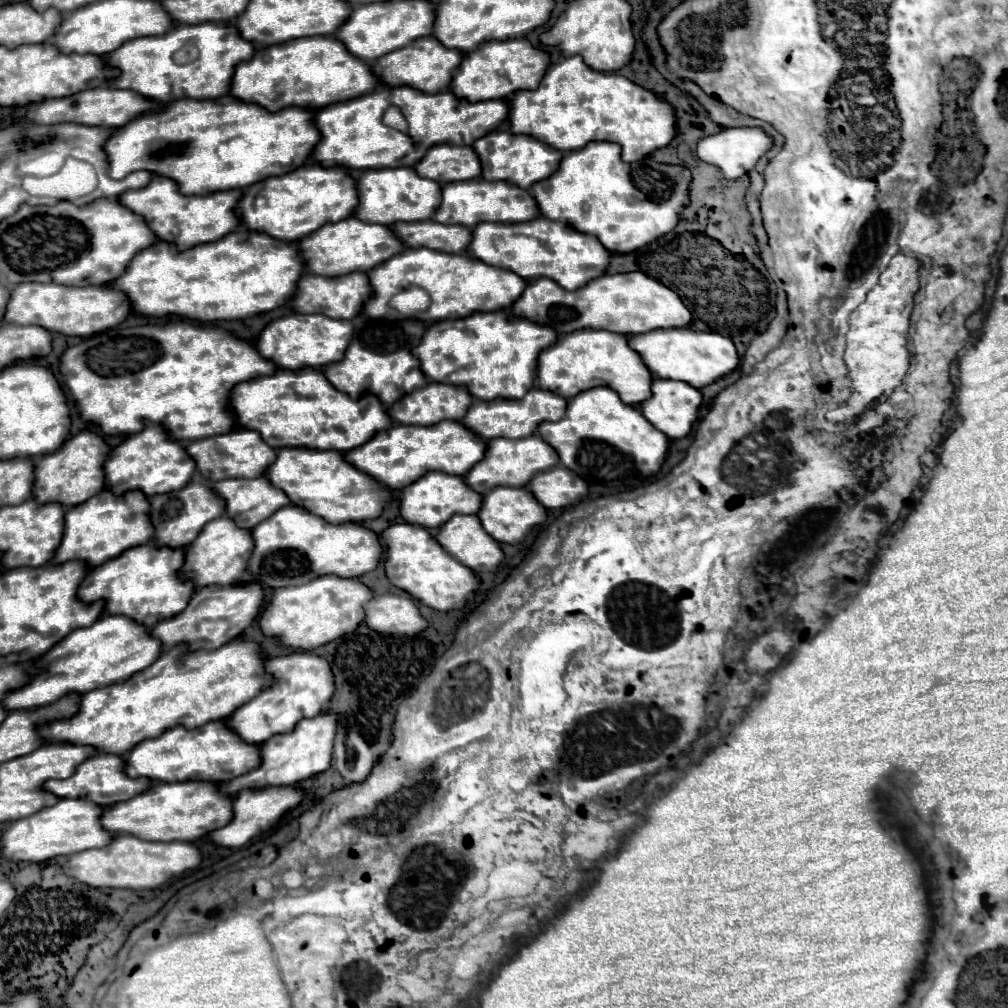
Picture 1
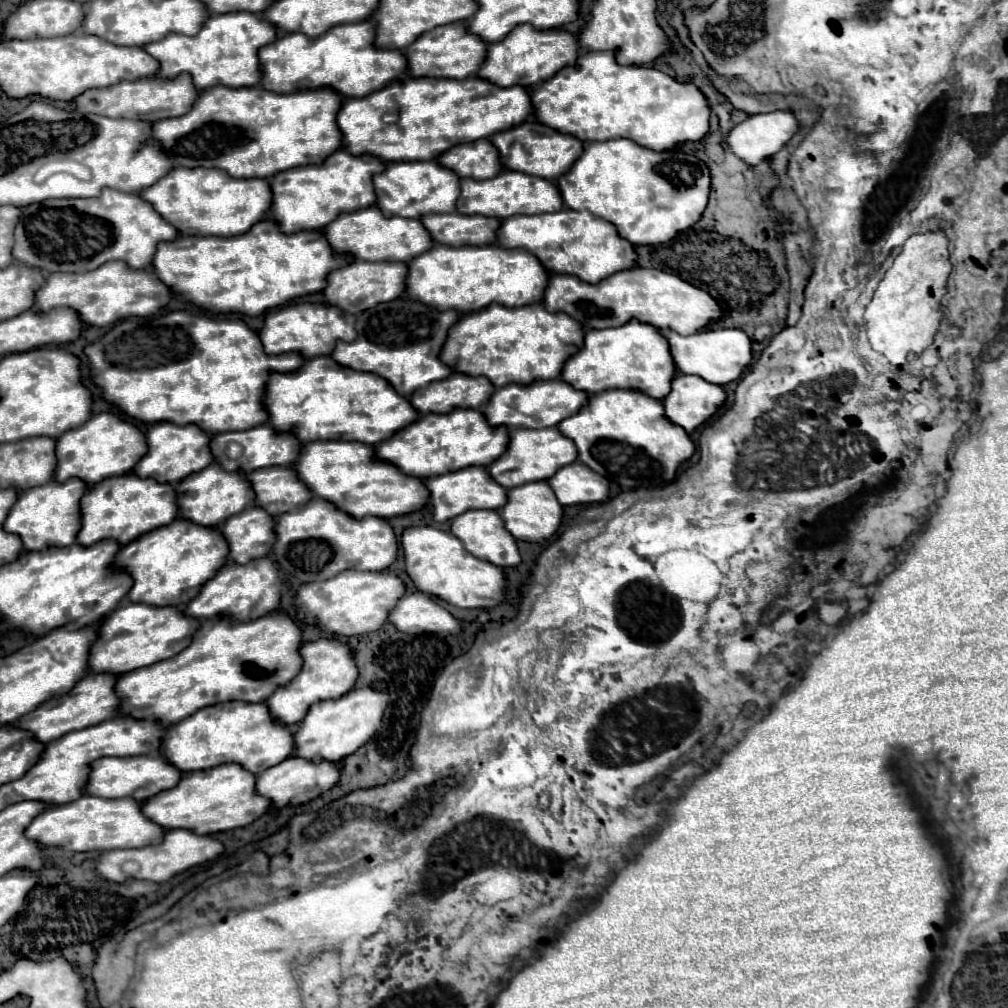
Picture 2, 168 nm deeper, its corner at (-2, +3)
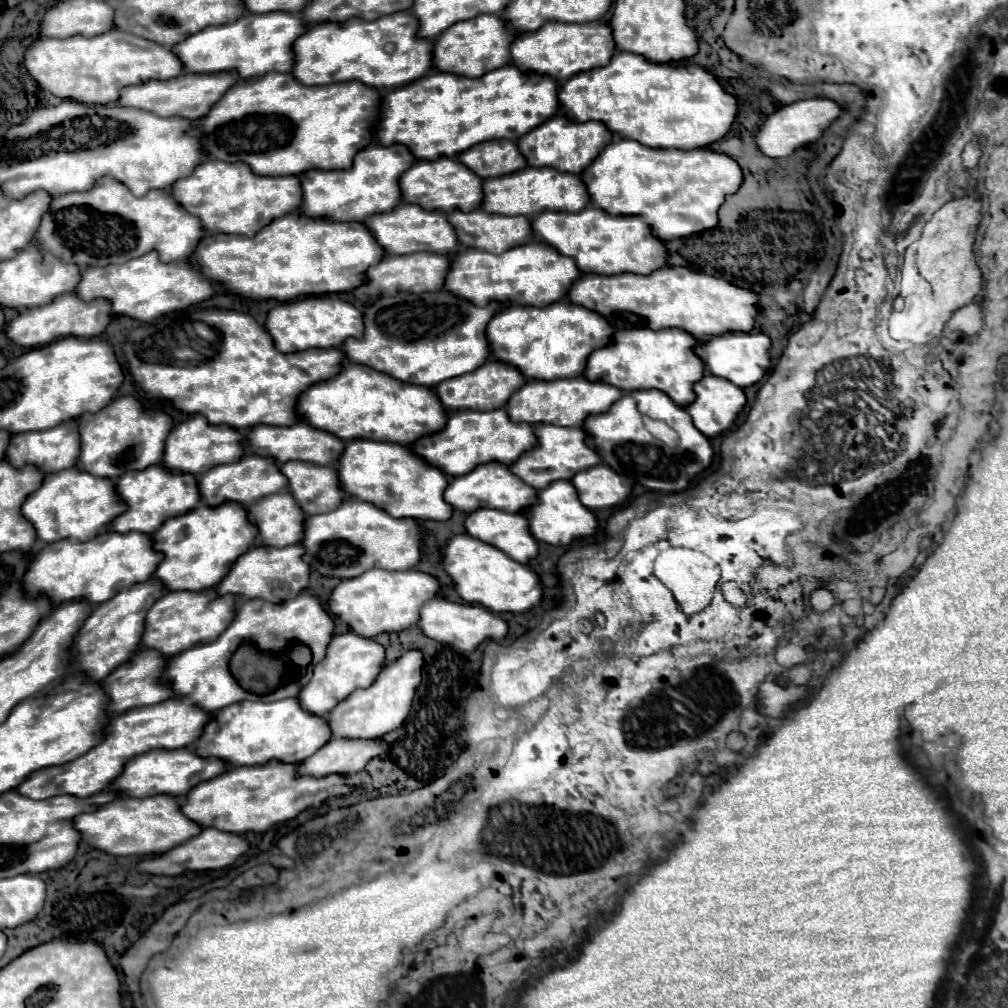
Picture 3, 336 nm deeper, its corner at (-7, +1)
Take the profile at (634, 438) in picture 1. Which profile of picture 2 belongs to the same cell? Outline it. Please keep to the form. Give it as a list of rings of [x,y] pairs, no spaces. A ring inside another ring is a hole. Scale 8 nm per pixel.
[[[608,389],[606,393],[590,395],[578,413],[562,419],[556,427],[574,441],[578,461],[624,489],[672,483],[678,465],[694,453],[694,443],[682,427],[672,425],[664,417],[664,407],[658,399],[628,389]]]

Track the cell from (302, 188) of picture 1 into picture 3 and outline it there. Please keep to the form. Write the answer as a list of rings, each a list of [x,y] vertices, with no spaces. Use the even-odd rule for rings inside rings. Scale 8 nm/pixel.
[[[373,143],[359,151],[355,155],[351,169],[335,169],[335,171],[319,171],[311,169],[301,175],[303,181],[303,213],[309,217],[327,217],[333,221],[363,221],[365,217],[377,215],[377,213],[389,213],[401,203],[401,191],[399,191],[399,179],[403,171],[407,171],[415,163],[415,155],[405,145],[379,145]]]

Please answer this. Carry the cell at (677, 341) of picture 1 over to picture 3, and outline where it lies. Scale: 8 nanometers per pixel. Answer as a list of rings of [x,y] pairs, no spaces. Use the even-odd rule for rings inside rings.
[[[725,333],[721,337],[713,337],[711,341],[697,345],[695,353],[707,363],[711,375],[725,377],[737,387],[749,387],[759,383],[771,367],[769,349],[771,339],[765,333]]]

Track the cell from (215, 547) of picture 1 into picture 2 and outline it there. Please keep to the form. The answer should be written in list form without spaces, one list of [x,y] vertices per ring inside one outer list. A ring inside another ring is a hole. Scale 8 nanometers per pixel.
[[[250,507],[230,517],[220,527],[220,533],[230,549],[228,561],[246,565],[270,553],[270,545],[274,543],[274,517],[260,507]]]

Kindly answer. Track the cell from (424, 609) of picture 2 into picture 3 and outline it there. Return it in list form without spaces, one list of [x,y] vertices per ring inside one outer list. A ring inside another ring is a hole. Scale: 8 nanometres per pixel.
[[[435,597],[429,603],[423,605],[421,609],[421,619],[419,619],[419,627],[423,629],[423,633],[435,641],[441,643],[449,643],[455,645],[457,649],[463,651],[473,651],[475,647],[479,647],[485,639],[493,639],[493,641],[503,641],[507,637],[509,625],[505,619],[493,615],[491,611],[487,611],[485,607],[479,605],[463,605],[463,603],[451,603],[447,599]]]

